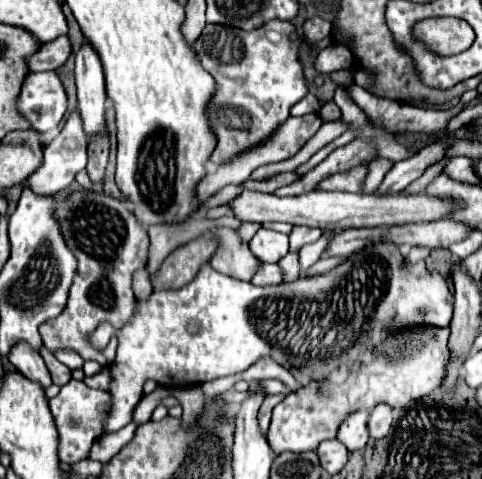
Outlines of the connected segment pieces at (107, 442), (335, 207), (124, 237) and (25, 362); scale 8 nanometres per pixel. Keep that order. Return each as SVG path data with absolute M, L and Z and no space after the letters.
M130 421L126 427L122 427L120 431L114 431L114 433L108 433L108 435L102 435L96 443L94 443L94 449L90 451L90 459L96 459L100 463L108 463L132 437L134 437L134 431L136 431L136 421Z
M242 191L238 197L226 203L234 217L240 221L284 221L290 225L308 225L318 229L350 229L350 227L392 227L406 223L422 223L434 219L446 219L450 205L438 201L438 197L420 195L362 195L362 193L342 193L342 191L310 191L298 197L276 197L268 193Z
M74 191L54 211L62 225L68 249L78 259L78 273L70 285L70 299L66 309L40 325L42 341L50 351L70 347L80 353L82 359L94 359L100 365L112 365L116 357L118 339L112 337L106 349L94 349L90 345L90 333L100 321L112 319L114 327L120 329L134 313L136 297L132 293L132 273L144 267L144 227L116 197L98 191Z
M18 341L18 345L12 345L8 359L22 375L26 375L32 381L38 381L44 389L52 385L50 373L44 365L42 355L34 353L34 349L30 349L30 345L26 345L24 341Z

